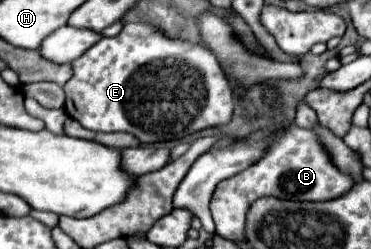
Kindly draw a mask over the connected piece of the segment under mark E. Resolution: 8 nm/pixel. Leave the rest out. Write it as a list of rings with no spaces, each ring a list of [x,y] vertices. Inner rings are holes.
[[[126,23],[120,35],[100,39],[72,61],[72,69],[74,77],[64,85],[64,109],[92,131],[126,131],[152,145],[232,119],[232,87],[214,53],[190,41],[174,41],[146,23]]]

